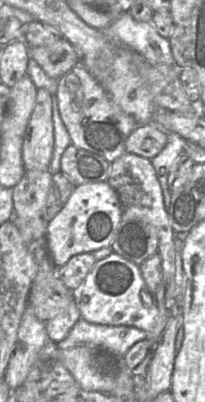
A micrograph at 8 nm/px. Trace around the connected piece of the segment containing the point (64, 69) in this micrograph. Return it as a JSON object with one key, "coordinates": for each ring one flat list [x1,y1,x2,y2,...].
{"coordinates":[[64,37,45,47,29,48,29,57,52,78,59,79,80,61,79,52]]}

